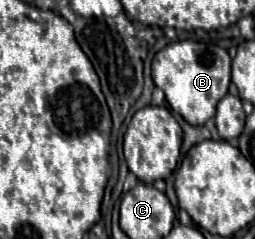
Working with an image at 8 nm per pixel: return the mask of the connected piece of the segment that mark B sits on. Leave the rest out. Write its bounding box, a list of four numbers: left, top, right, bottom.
[153,41,231,125]

